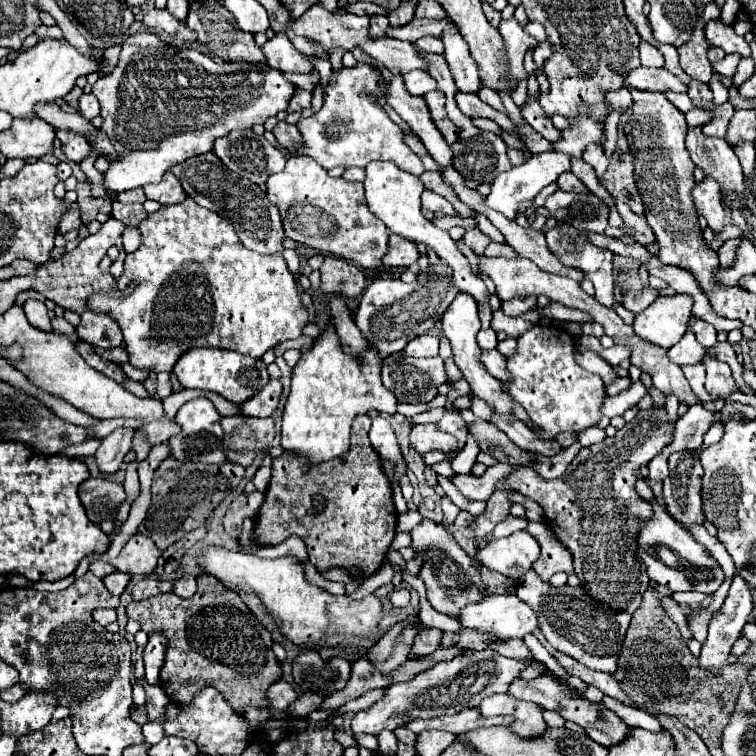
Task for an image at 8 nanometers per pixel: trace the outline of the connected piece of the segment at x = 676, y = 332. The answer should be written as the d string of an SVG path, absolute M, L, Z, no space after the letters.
M685 293L659 297L645 311L635 315L633 329L641 339L671 349L687 331L691 307L693 297Z

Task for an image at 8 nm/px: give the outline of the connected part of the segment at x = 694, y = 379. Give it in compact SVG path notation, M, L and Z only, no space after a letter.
M702 363L697 365L686 365L682 367L685 377L688 379L692 391L702 402L713 401L713 397L707 393L702 381L705 381L706 372Z

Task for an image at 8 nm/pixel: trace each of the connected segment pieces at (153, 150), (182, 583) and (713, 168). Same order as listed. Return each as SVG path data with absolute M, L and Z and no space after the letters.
M137 31L123 43L121 57L115 69L93 85L93 95L103 105L101 129L117 147L117 159L109 159L109 169L103 173L107 193L123 193L147 183L159 183L163 175L193 155L203 155L213 149L217 137L233 129L249 129L255 123L265 123L269 117L285 111L295 91L281 71L263 69L259 77L257 63L217 63L197 49L173 49L159 35Z
M183 575L181 579L177 579L177 581L173 583L173 593L179 595L179 597L183 597L183 599L195 595L195 593L197 593L197 581L195 581L195 577Z
M699 127L687 129L687 149L691 153L691 159L697 167L705 169L707 177L713 177L719 181L721 189L735 191L741 197L741 203L745 205L743 197L743 171L739 165L739 159L735 151L725 143L725 139L707 137Z

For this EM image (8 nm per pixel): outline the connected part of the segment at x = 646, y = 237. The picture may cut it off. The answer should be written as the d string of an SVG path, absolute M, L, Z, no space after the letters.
M617 201L617 211L619 211L625 227L619 227L619 229L607 227L607 229L605 229L605 235L615 237L615 239L629 235L629 237L633 237L637 243L641 243L641 245L651 245L651 243L657 241L653 229L647 225L647 221L645 221L643 215L635 215L635 213L633 213L625 203L621 203L621 201Z

